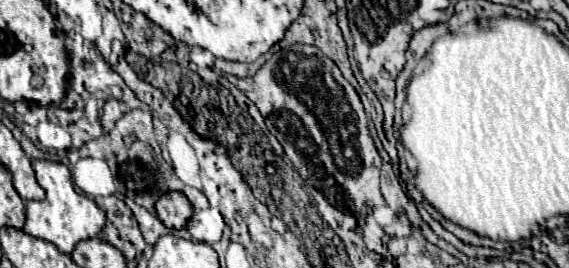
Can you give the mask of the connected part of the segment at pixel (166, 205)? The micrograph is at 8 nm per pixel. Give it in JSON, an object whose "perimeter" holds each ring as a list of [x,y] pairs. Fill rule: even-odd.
{"perimeter":[[[168,192],[164,194],[158,202],[156,202],[156,210],[158,210],[158,218],[174,230],[180,230],[186,226],[186,222],[192,216],[192,204],[188,202],[188,198],[182,192]]]}

